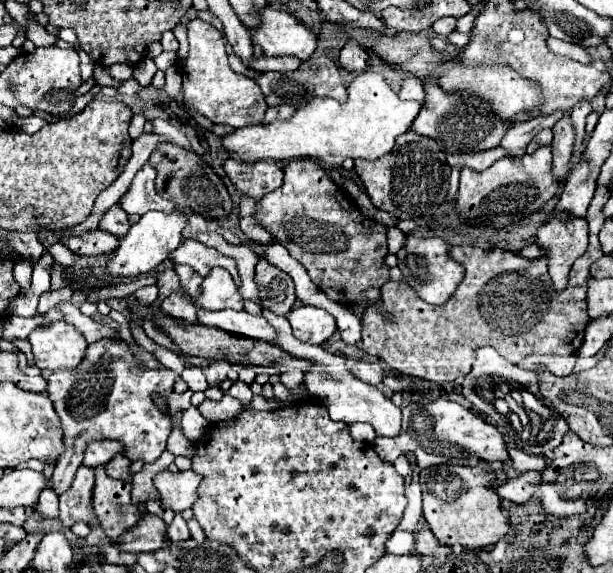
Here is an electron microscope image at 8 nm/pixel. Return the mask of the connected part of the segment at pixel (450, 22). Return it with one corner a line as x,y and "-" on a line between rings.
442,17
434,22
432,29
438,35
444,37
452,33
456,28
456,19
454,17

